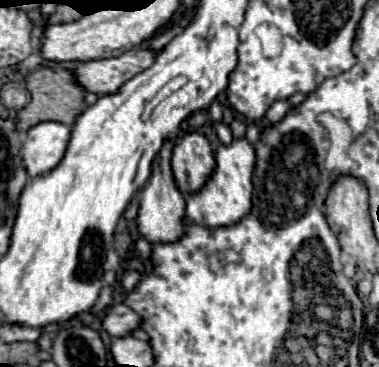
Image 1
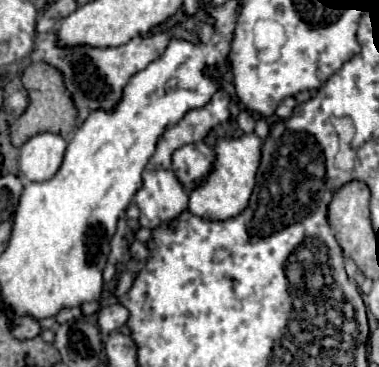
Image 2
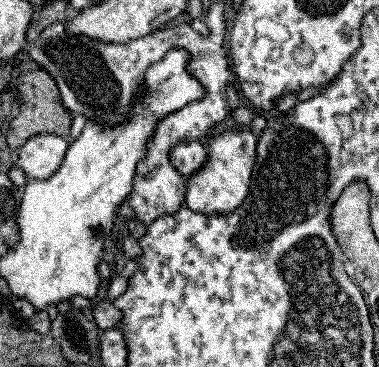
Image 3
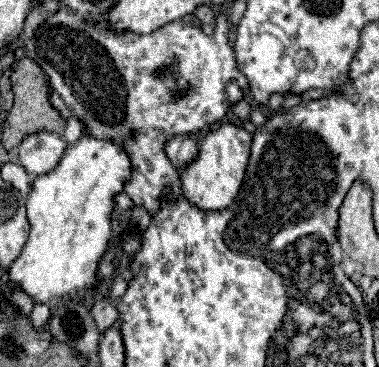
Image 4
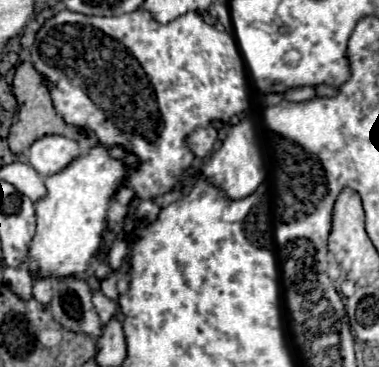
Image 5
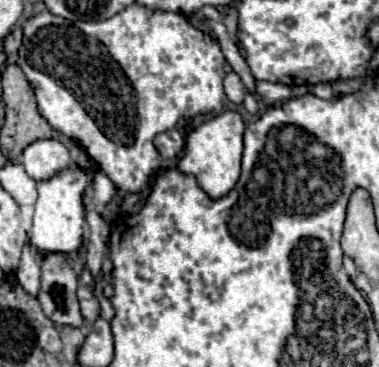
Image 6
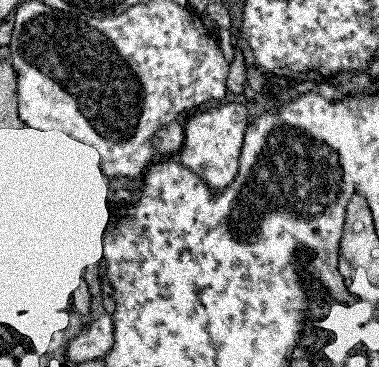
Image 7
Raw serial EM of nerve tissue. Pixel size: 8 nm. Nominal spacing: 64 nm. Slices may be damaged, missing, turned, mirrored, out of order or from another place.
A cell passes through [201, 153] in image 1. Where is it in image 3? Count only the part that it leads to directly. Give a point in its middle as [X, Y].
[188, 157]

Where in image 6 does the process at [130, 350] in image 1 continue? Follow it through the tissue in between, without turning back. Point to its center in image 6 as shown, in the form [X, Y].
[98, 352]

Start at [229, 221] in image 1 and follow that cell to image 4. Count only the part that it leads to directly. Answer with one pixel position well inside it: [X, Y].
[213, 182]

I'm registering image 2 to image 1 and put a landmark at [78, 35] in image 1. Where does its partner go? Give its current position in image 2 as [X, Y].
[81, 24]

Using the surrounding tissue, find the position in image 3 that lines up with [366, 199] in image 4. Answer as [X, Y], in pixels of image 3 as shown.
[364, 201]

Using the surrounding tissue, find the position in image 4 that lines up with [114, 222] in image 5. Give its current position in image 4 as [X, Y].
[108, 221]

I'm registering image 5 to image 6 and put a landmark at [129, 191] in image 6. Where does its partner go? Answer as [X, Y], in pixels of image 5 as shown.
[147, 187]

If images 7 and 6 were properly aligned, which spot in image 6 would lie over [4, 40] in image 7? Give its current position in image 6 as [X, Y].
[8, 50]

